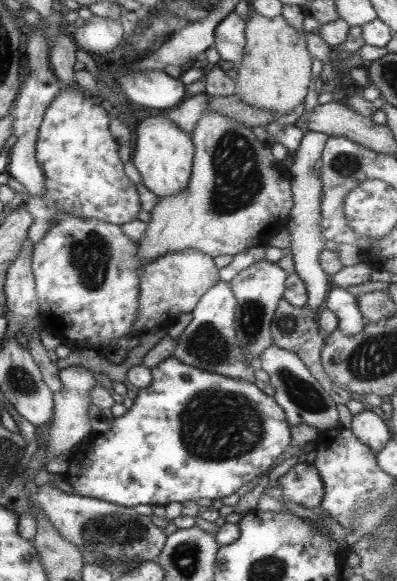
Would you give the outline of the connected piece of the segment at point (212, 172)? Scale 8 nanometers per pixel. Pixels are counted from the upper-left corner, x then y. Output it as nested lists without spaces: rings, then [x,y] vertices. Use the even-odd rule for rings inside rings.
[[[207,111],[199,117],[197,125],[191,133],[193,145],[193,162],[191,174],[185,189],[167,197],[161,197],[150,210],[145,235],[137,241],[140,261],[138,277],[144,264],[160,258],[162,255],[180,252],[181,250],[197,250],[207,254],[211,259],[217,256],[234,256],[251,247],[262,247],[269,238],[286,230],[293,206],[289,176],[284,167],[273,159],[270,146],[253,135],[251,128],[223,117],[219,113]]]

